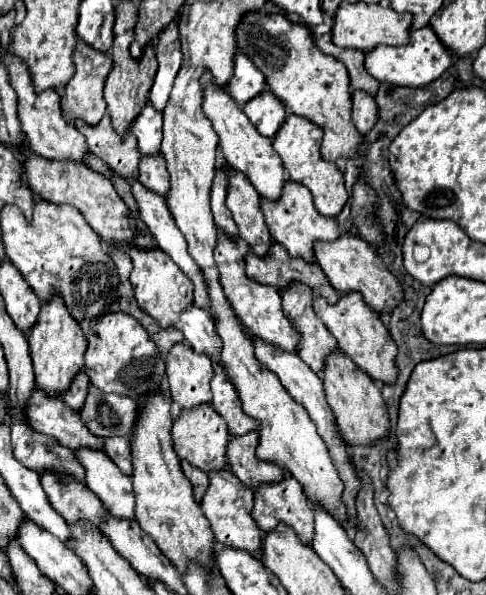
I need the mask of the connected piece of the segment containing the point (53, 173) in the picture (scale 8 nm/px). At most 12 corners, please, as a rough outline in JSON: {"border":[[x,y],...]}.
{"border":[[21,146],[37,196],[75,206],[103,240],[135,230],[113,184],[87,164],[41,160]]}

